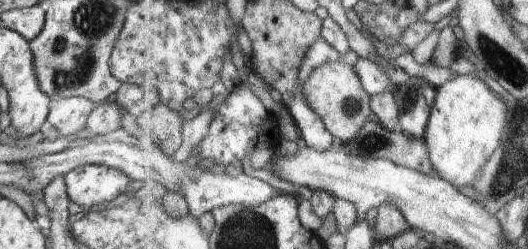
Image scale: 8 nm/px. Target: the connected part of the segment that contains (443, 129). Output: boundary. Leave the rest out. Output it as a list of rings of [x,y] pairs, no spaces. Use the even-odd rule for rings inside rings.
[[[475,73],[451,79],[438,90],[432,119],[427,129],[433,166],[440,177],[459,188],[475,186],[483,175],[483,167],[506,140],[510,106]]]

